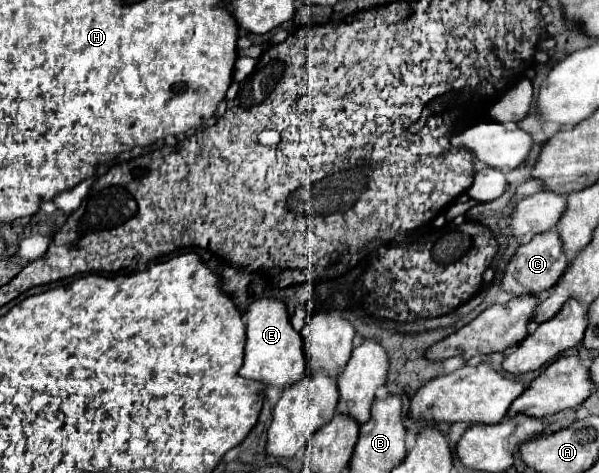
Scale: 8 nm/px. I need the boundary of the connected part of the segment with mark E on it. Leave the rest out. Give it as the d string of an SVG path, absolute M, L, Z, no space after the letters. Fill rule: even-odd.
M255 298L247 312L247 344L245 344L245 362L239 370L239 376L261 380L267 386L285 388L303 378L305 372L305 354L303 354L303 338L293 328L289 320L287 306L279 298Z

